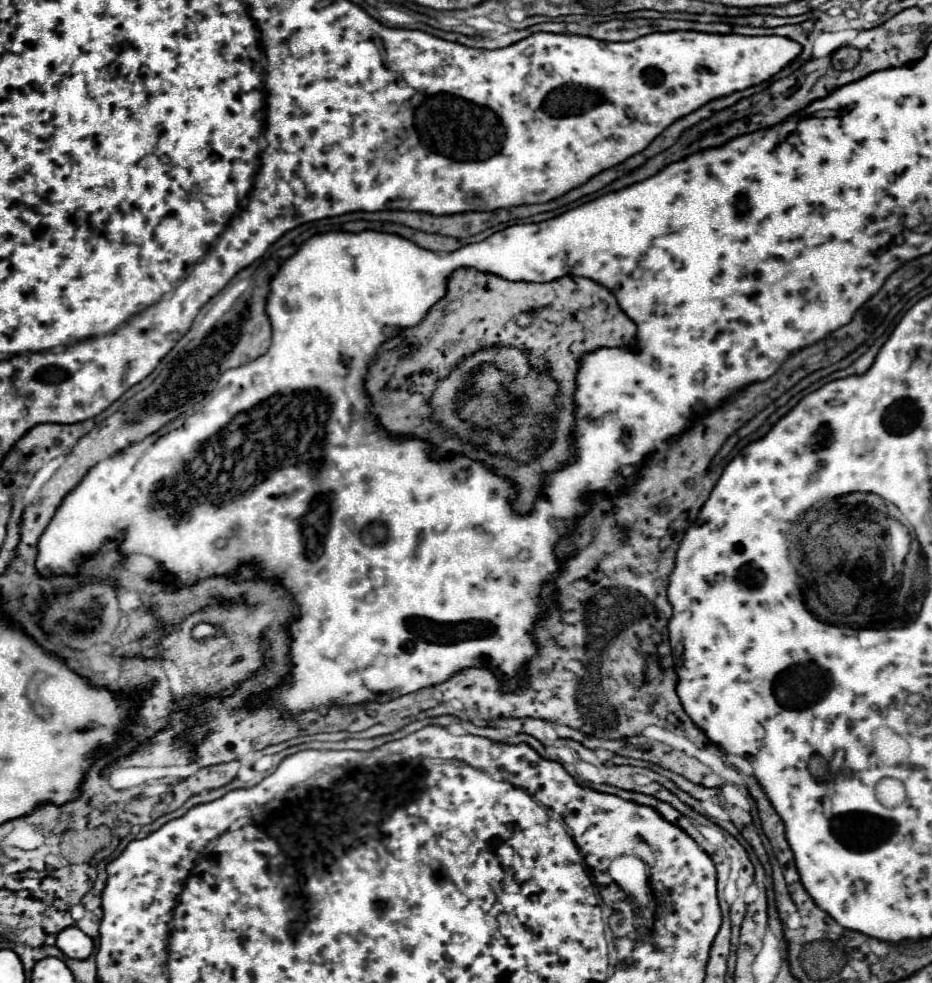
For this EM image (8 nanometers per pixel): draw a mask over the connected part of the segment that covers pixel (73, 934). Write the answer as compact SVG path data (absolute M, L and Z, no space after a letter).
M70 926L66 930L62 930L56 936L56 946L74 960L86 960L92 954L92 940L76 926Z

